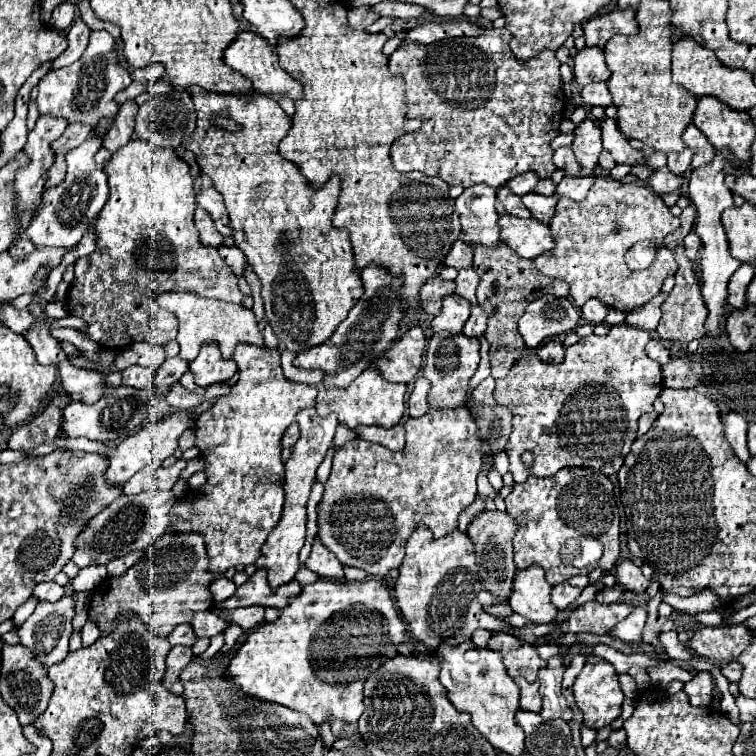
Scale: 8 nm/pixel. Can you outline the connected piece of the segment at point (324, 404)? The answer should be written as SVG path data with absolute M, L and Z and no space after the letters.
M284 349L280 363L282 363L282 369L284 369L284 377L288 377L292 381L304 381L304 383L314 385L318 389L316 413L320 417L326 417L326 415L330 415L330 411L334 411L338 415L338 421L344 423L344 425L348 425L348 427L356 427L356 425L394 427L402 419L402 415L404 415L406 385L404 383L390 383L390 381L386 381L384 375L378 369L366 369L348 387L328 389L324 385L324 375L322 373L306 371L306 369L296 369L296 365L294 365L294 353L292 351Z

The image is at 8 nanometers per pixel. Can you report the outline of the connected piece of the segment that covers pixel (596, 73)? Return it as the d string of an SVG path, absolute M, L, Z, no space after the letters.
M586 45L574 55L574 79L578 85L588 85L594 81L608 81L610 71L604 61L604 51Z

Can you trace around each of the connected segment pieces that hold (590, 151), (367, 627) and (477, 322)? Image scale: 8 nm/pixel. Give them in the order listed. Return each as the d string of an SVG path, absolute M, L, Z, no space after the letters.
M584 119L580 125L574 127L572 135L574 135L572 149L582 165L580 175L596 173L596 161L598 161L598 155L602 151L598 123L594 119Z
M318 579L316 583L302 587L302 593L290 599L274 623L262 623L248 635L246 643L232 657L228 675L242 693L306 713L316 725L328 721L338 739L360 741L358 719L364 711L364 681L370 673L380 669L384 661L398 655L398 645L402 645L406 637L408 631L404 619L400 617L388 589L380 581Z
M472 305L472 315L466 321L462 333L466 337L480 337L486 331L486 323L488 323L488 317L486 317L484 309L480 309L480 305Z

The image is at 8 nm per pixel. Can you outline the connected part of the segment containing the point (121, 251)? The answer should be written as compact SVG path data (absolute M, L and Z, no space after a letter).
M140 137L130 139L104 165L108 175L110 197L96 219L96 249L88 257L74 263L76 279L70 285L68 311L88 323L88 337L102 347L122 349L136 341L164 345L176 337L176 317L156 305L156 295L162 291L196 291L202 297L242 303L244 295L238 289L238 279L218 255L218 249L204 247L194 227L194 189L188 173L188 163L174 149L160 149Z

